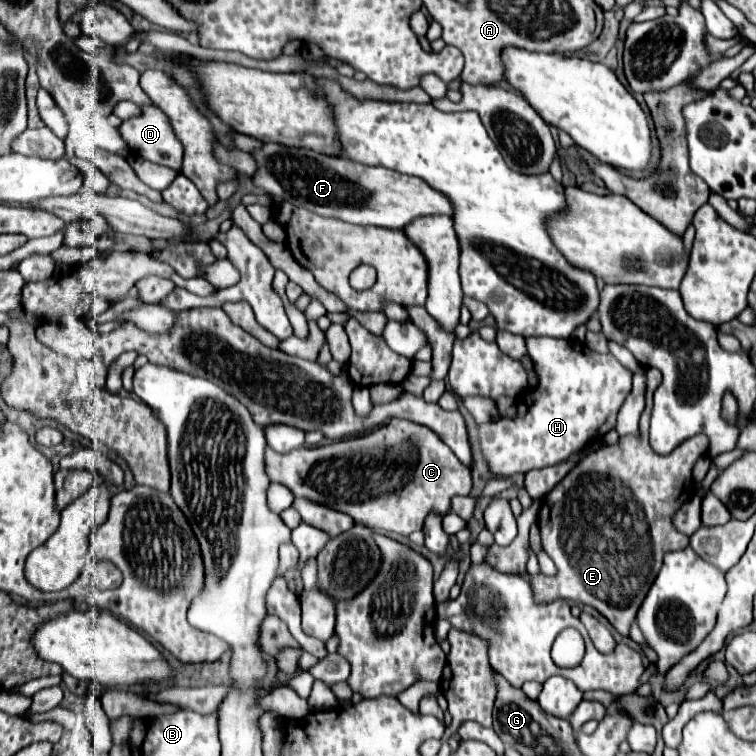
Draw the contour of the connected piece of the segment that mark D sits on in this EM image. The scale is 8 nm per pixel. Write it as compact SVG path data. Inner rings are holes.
M145 104L139 116L119 126L119 132L127 146L141 158L173 170L181 168L183 144L175 138L169 118L155 104Z

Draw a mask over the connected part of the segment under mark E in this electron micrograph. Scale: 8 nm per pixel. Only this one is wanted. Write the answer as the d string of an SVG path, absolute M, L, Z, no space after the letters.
M647 368L645 408L639 420L639 436L619 438L615 446L601 448L579 460L559 486L545 496L543 510L539 512L543 550L555 562L557 576L531 578L535 600L551 602L569 598L573 602L589 604L623 636L629 636L637 610L661 570L663 556L671 550L689 546L689 538L675 530L671 518L685 500L693 498L695 482L691 470L709 450L707 436L697 434L667 456L653 452L649 446L649 427L653 392L659 384L661 372L657 368Z

